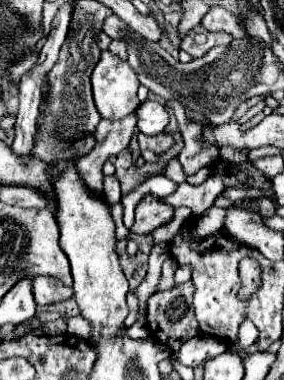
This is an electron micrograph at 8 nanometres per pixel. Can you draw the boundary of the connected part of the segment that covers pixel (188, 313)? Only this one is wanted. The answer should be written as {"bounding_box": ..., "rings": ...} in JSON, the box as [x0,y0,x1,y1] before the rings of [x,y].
{"bounding_box":[147,282,199,348],"rings":[[[183,282],[165,292],[155,292],[147,302],[147,318],[151,336],[165,342],[167,348],[179,348],[181,340],[199,336],[199,326],[193,312],[193,282]]]}

